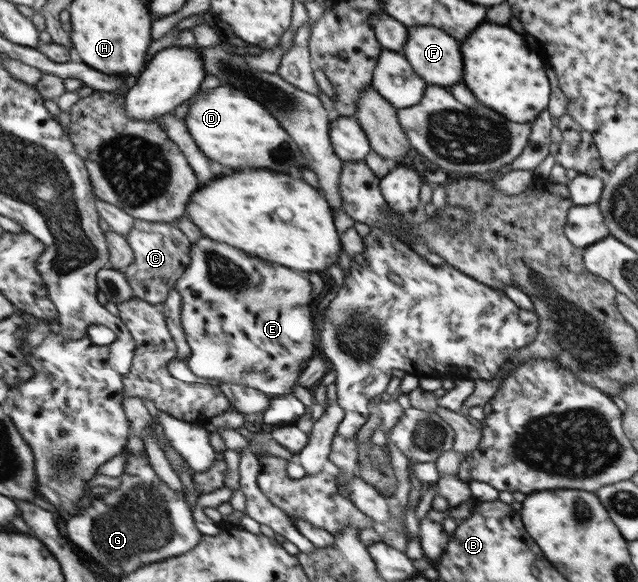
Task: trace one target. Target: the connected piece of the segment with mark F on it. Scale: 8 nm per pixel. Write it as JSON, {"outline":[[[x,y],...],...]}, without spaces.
{"outline":[[[429,25],[407,27],[407,34],[408,42],[402,53],[411,62],[412,68],[425,81],[443,88],[464,81],[463,61],[461,61],[459,43],[453,39],[451,34]]]}

